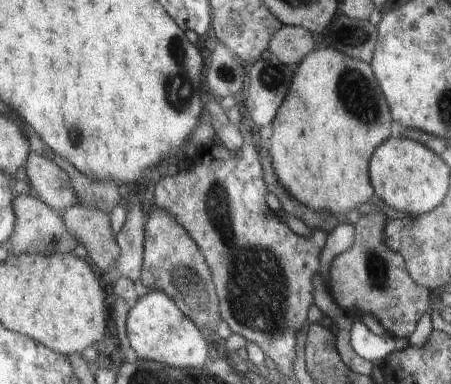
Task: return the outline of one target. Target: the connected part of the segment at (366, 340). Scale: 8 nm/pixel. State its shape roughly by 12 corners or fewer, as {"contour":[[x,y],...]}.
{"contour":[[355,322],[352,349],[371,363],[409,346],[409,338],[377,336]]}

